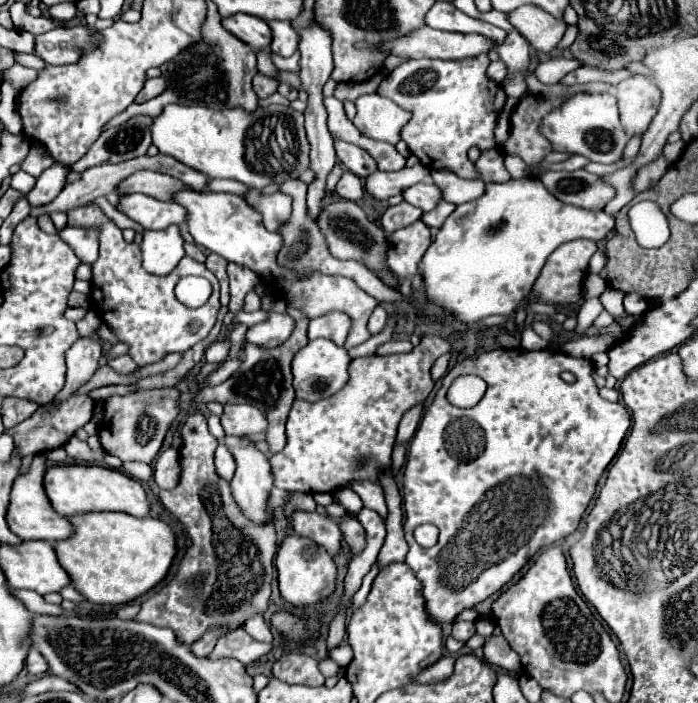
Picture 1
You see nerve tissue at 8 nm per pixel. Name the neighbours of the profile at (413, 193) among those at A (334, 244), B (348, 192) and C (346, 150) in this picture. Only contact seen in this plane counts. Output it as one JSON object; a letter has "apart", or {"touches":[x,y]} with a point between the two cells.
{"A":"apart","B":"apart","C":"apart"}

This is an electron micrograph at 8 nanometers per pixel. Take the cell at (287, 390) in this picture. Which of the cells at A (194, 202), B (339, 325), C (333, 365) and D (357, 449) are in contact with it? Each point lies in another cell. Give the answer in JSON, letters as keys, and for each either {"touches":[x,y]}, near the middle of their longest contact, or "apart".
{"A":{"touches":[299,311]},"B":{"touches":[306,330]},"C":{"touches":[291,370]},"D":{"touches":[284,429]}}

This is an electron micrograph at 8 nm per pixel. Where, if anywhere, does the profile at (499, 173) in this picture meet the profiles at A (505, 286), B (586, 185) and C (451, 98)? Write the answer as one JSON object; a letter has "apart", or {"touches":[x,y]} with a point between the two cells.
{"A":{"touches":[499,181]},"B":"apart","C":{"touches":[477,169]}}

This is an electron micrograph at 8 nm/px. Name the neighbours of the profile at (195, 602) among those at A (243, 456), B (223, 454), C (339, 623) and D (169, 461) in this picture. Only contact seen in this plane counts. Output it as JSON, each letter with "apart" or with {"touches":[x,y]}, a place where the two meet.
{"A":{"touches":[241,511]},"B":{"touches":[215,466]},"C":"apart","D":{"touches":[179,476]}}

